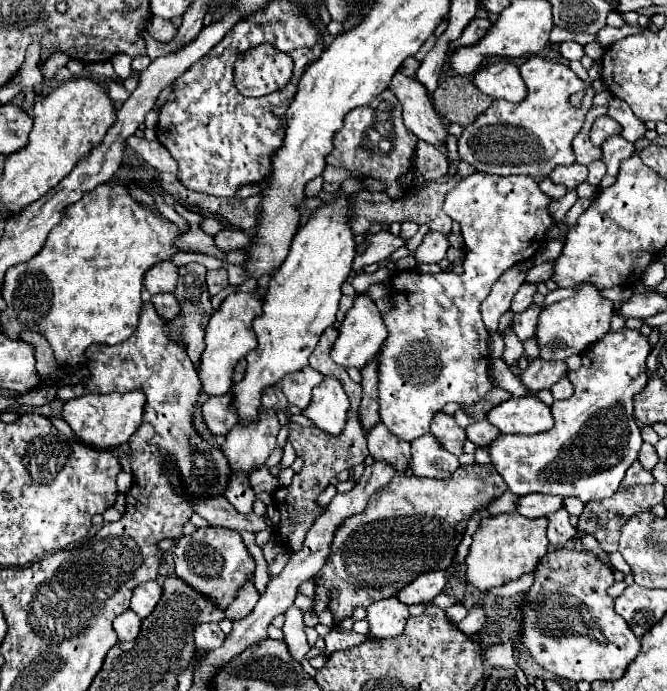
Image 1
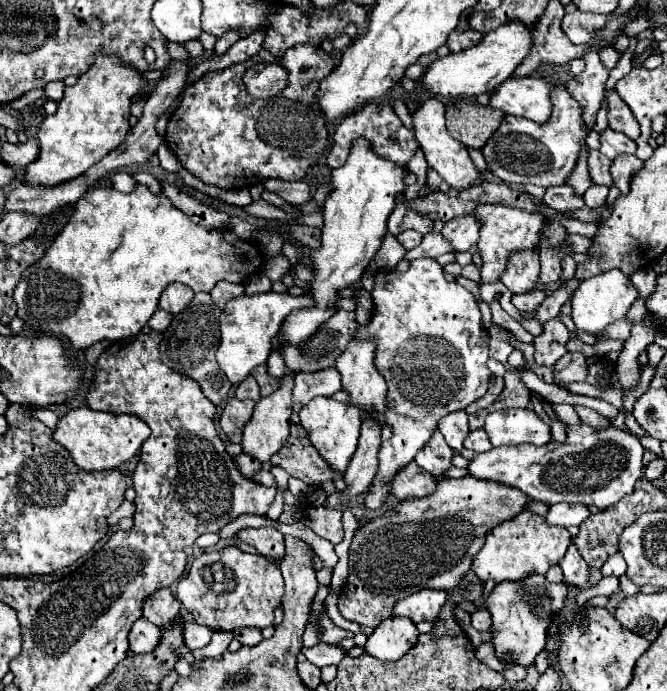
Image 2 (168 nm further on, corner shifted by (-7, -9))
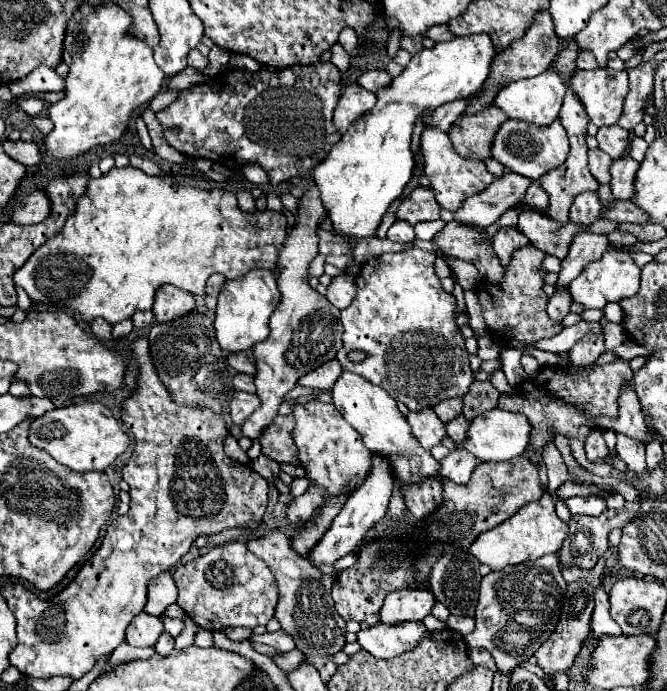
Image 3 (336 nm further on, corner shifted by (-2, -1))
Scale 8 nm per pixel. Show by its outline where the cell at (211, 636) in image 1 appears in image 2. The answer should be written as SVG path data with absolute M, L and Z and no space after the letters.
M188 618L184 622L184 642L190 650L196 650L196 648L204 648L210 638L212 638L212 630L210 628L204 628L200 624L196 624L192 618Z

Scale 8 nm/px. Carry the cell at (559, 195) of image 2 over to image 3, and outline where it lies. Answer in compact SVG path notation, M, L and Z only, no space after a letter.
M533 182L533 184L529 186L529 190L525 192L523 202L525 202L531 210L535 210L535 212L539 212L539 214L545 214L543 210L547 210L549 196L547 196L547 192L545 192L543 188L539 188L537 182Z

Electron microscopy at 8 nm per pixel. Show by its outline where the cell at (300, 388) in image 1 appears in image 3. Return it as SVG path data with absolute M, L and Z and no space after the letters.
M331 360L331 362L325 362L323 366L319 366L317 370L309 372L307 376L299 378L299 384L301 386L307 386L307 388L321 388L321 390L331 390L333 384L337 382L337 378L341 376L343 368L339 364L339 360Z

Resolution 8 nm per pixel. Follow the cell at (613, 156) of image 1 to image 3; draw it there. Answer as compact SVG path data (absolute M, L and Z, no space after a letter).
M617 158L611 166L611 190L615 200L631 200L635 196L635 174L639 170L639 162L633 158Z

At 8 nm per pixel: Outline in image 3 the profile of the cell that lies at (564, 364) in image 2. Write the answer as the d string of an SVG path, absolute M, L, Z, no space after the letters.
M599 332L599 334L589 334L581 338L573 346L569 356L571 356L571 364L591 366L603 352L605 352L605 338L603 338L603 332Z

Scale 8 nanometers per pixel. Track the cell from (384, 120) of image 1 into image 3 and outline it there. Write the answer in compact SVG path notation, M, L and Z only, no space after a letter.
M349 84L349 86L343 90L343 94L341 94L341 98L339 98L339 104L337 104L337 108L335 108L333 122L335 122L337 130L343 134L355 118L359 118L361 114L369 112L369 110L375 106L375 100L377 100L377 98L375 98L373 92L365 90L365 88L359 86L359 84Z

